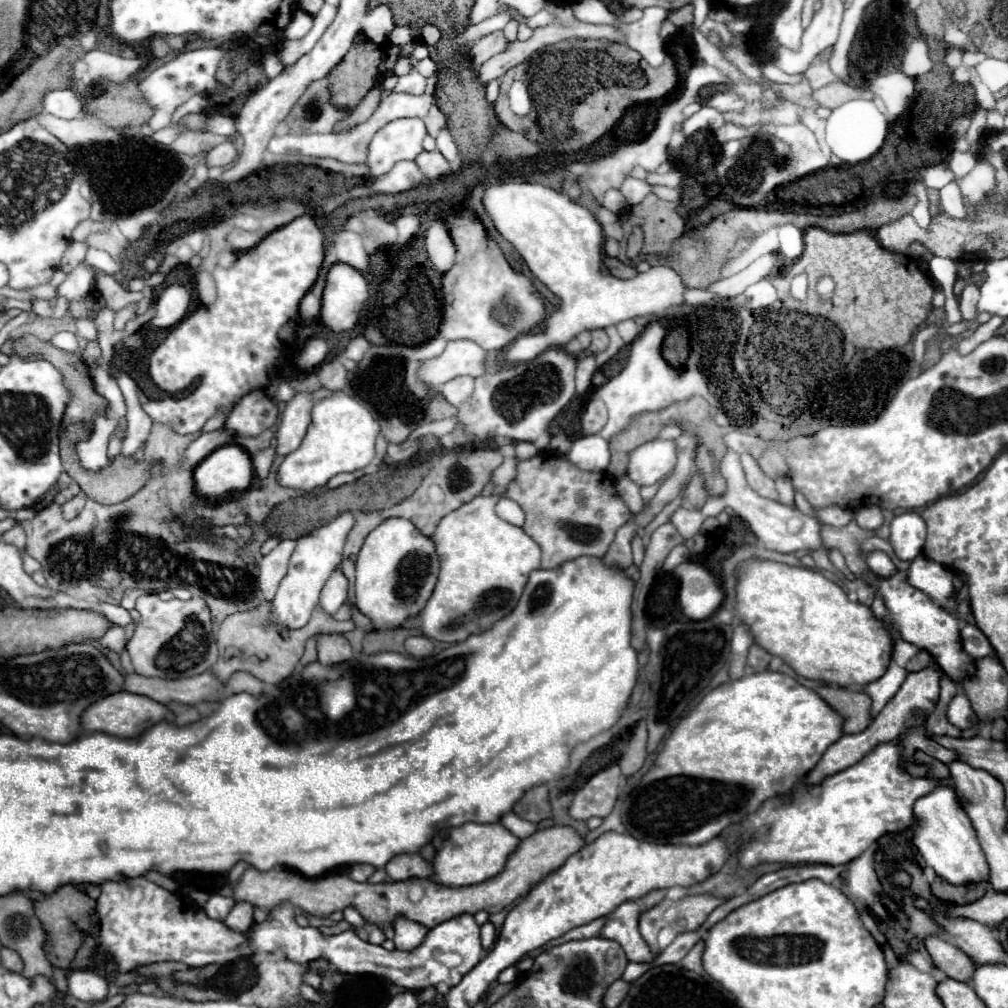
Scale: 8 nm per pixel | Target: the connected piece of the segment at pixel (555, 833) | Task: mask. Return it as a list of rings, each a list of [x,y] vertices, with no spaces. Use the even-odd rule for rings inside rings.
[[[553,825],[543,831],[533,833],[529,839],[523,839],[517,851],[509,857],[507,867],[497,877],[469,887],[445,887],[431,879],[407,879],[407,881],[385,881],[385,883],[359,883],[353,881],[347,875],[323,875],[317,879],[307,879],[295,871],[287,871],[283,867],[275,867],[271,871],[257,871],[249,867],[241,881],[233,887],[235,901],[247,901],[251,905],[257,905],[261,909],[273,911],[273,907],[279,907],[281,903],[289,901],[295,909],[301,909],[307,915],[313,917],[329,917],[335,911],[343,911],[345,907],[355,907],[363,919],[371,925],[377,925],[381,931],[385,931],[387,925],[393,925],[397,917],[405,917],[409,921],[421,923],[425,927],[435,927],[443,921],[455,919],[459,915],[475,915],[477,911],[487,911],[489,915],[503,911],[509,907],[515,899],[525,897],[533,885],[543,881],[549,873],[557,871],[571,855],[581,851],[587,841],[579,835],[575,827],[569,825]],[[411,889],[417,891],[417,897],[411,895]]]

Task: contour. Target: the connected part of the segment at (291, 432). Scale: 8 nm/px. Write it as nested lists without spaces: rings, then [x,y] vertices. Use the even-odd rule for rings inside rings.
[[[307,391],[295,393],[295,397],[285,405],[279,427],[277,427],[277,453],[279,455],[287,455],[301,445],[305,431],[311,423],[313,405],[315,405],[313,393],[307,393]]]

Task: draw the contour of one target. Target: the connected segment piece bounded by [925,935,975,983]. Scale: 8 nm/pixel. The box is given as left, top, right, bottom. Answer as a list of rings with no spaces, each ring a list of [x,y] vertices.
[[[927,937],[925,939],[927,951],[931,953],[935,965],[951,979],[969,983],[969,975],[973,975],[973,959],[965,955],[959,947],[951,945],[943,937]]]

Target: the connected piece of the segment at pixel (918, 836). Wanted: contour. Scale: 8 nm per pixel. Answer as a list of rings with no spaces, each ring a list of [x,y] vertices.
[[[937,785],[931,793],[917,799],[915,817],[917,825],[913,831],[913,843],[919,849],[925,865],[941,875],[941,879],[953,885],[981,883],[981,879],[989,879],[989,865],[985,863],[985,853],[977,843],[977,833],[957,803],[957,795],[951,787]]]

